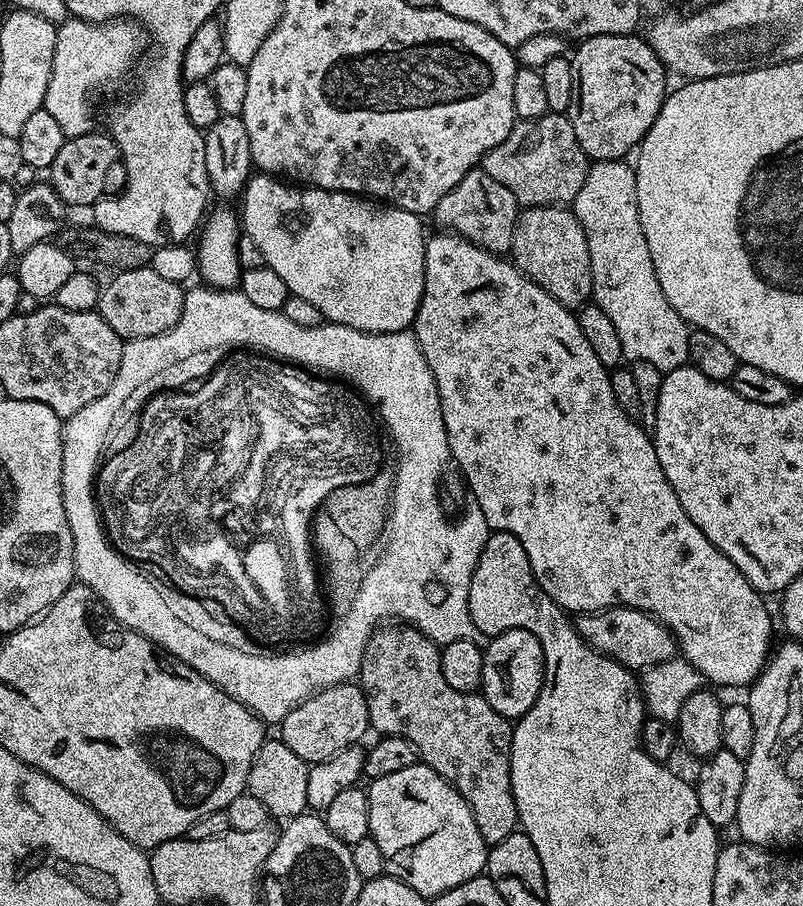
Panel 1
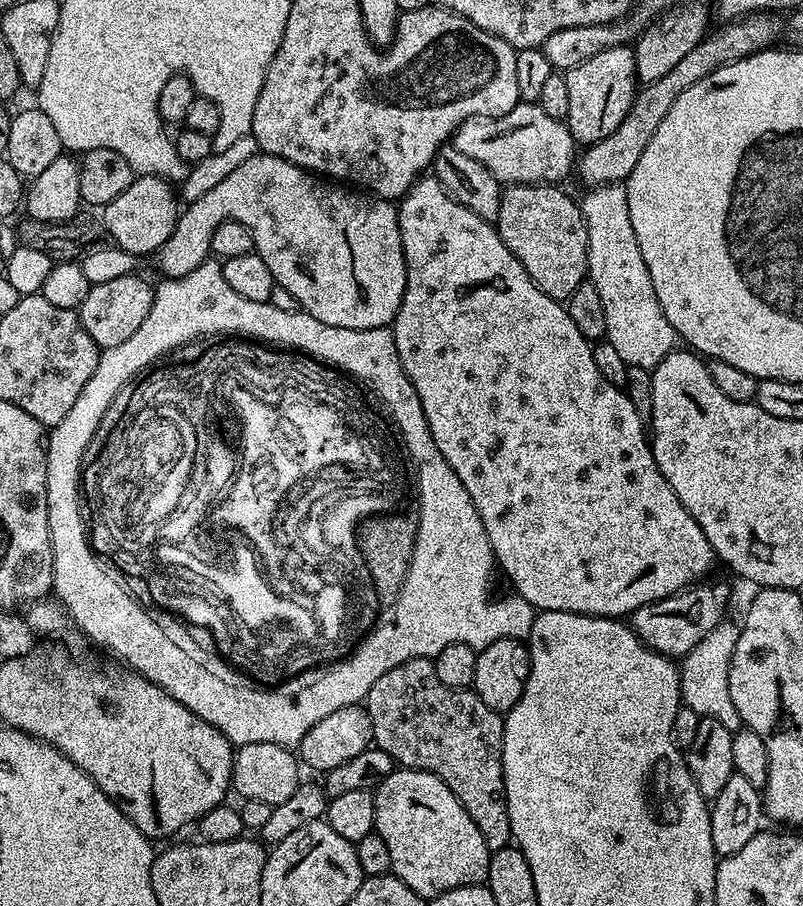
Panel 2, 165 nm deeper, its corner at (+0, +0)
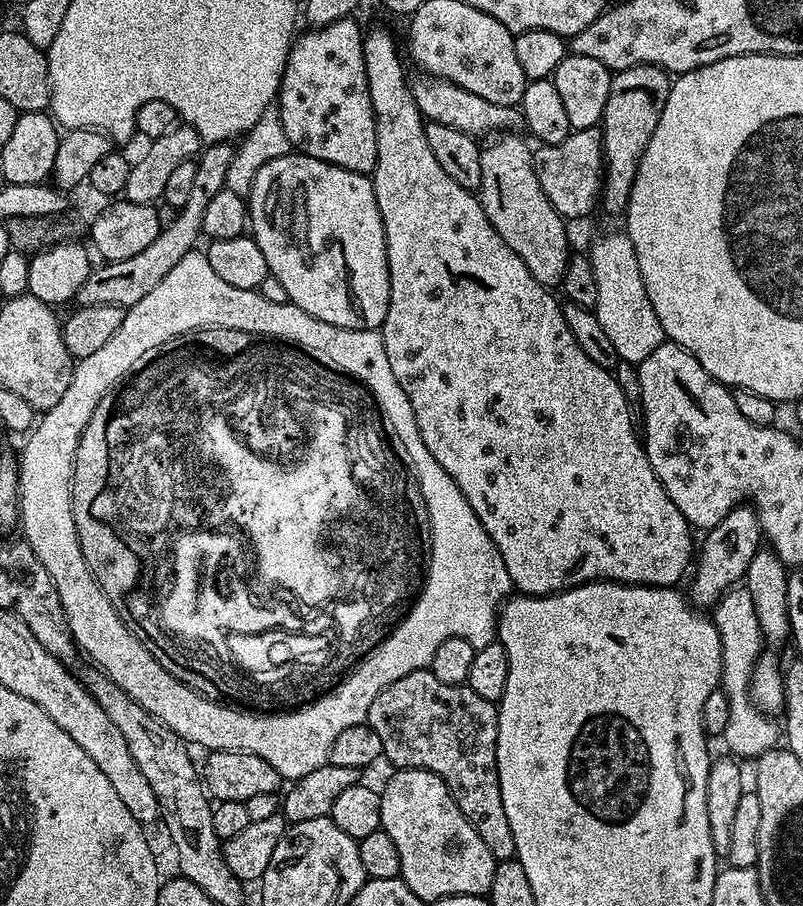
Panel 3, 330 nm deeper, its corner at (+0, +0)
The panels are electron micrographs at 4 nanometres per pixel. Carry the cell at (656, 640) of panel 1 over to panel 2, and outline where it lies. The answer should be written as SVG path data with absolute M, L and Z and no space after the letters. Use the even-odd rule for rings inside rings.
M716 580L713 584L700 582L695 586L689 586L682 592L675 592L672 596L667 596L664 600L655 600L652 604L642 606L630 614L630 627L642 643L648 648L653 648L658 654L669 658L682 658L714 626L718 626L720 621L725 619L728 608L728 588L722 581Z

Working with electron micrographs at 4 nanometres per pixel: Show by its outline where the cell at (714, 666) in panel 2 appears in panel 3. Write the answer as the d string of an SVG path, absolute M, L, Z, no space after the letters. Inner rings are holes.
M743 586L729 588L714 605L714 623L722 642L722 674L720 682L722 691L730 702L730 722L726 722L726 730L722 737L727 751L733 757L761 756L766 750L777 747L782 740L782 728L776 724L769 713L763 712L752 701L752 675L760 653L765 651L762 626L758 626L758 613L754 610L754 598L750 598L750 590Z

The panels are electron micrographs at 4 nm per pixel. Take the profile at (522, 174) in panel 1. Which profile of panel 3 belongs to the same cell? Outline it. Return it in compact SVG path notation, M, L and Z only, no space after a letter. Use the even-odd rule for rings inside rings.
M413 75L410 83L414 102L418 106L418 110L424 115L425 121L442 126L454 126L454 130L462 130L477 138L504 134L509 130L521 127L522 117L515 107L486 102L486 98L478 98L478 94L470 94L470 90L462 90L458 85L443 80L441 76L416 75L420 76Z

